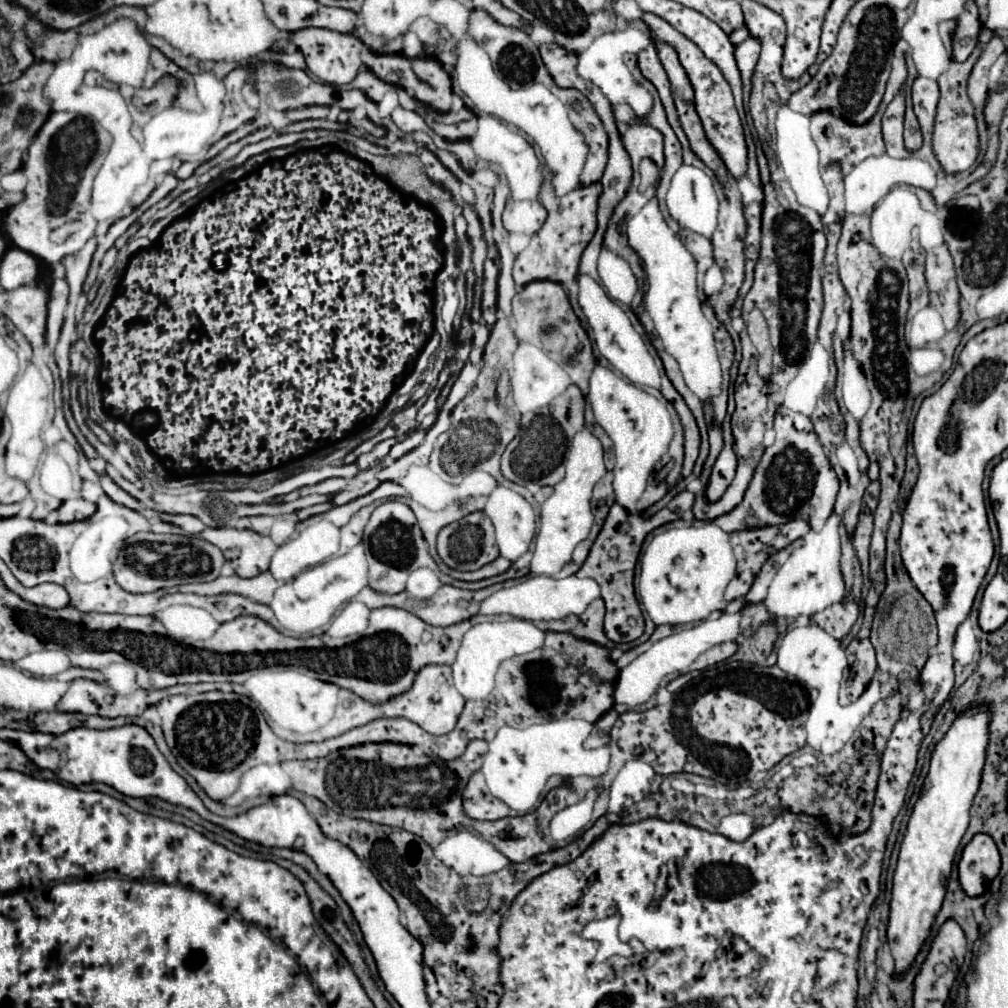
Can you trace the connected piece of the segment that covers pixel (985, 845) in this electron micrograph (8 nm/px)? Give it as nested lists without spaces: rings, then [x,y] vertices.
[[[976,833],[972,841],[962,849],[962,857],[958,861],[958,877],[962,889],[970,897],[984,893],[990,881],[998,875],[998,869],[1000,853],[994,839],[990,839],[986,833]]]

